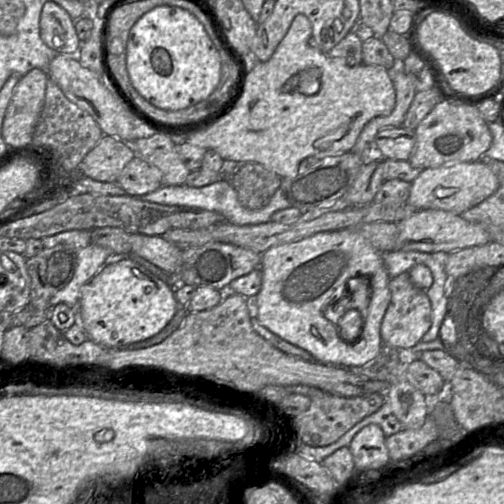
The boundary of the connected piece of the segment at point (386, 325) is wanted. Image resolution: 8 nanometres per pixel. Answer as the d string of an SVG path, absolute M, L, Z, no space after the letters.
M404 272L391 278L389 287L391 291L391 301L381 324L383 344L398 349L411 349L422 340L422 337L431 327L431 301L425 290L413 284L409 272Z

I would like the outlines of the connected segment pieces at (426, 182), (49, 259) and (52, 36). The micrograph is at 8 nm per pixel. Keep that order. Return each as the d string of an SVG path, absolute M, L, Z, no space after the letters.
M484 159L474 162L450 163L422 170L411 183L407 203L418 210L441 209L460 215L494 194L499 185L497 175Z
M58 244L44 248L26 259L30 276L30 305L38 311L50 311L50 299L72 279L77 266L73 247Z
M52 1L46 2L40 14L41 39L60 54L74 53L80 48L74 22L61 6Z

